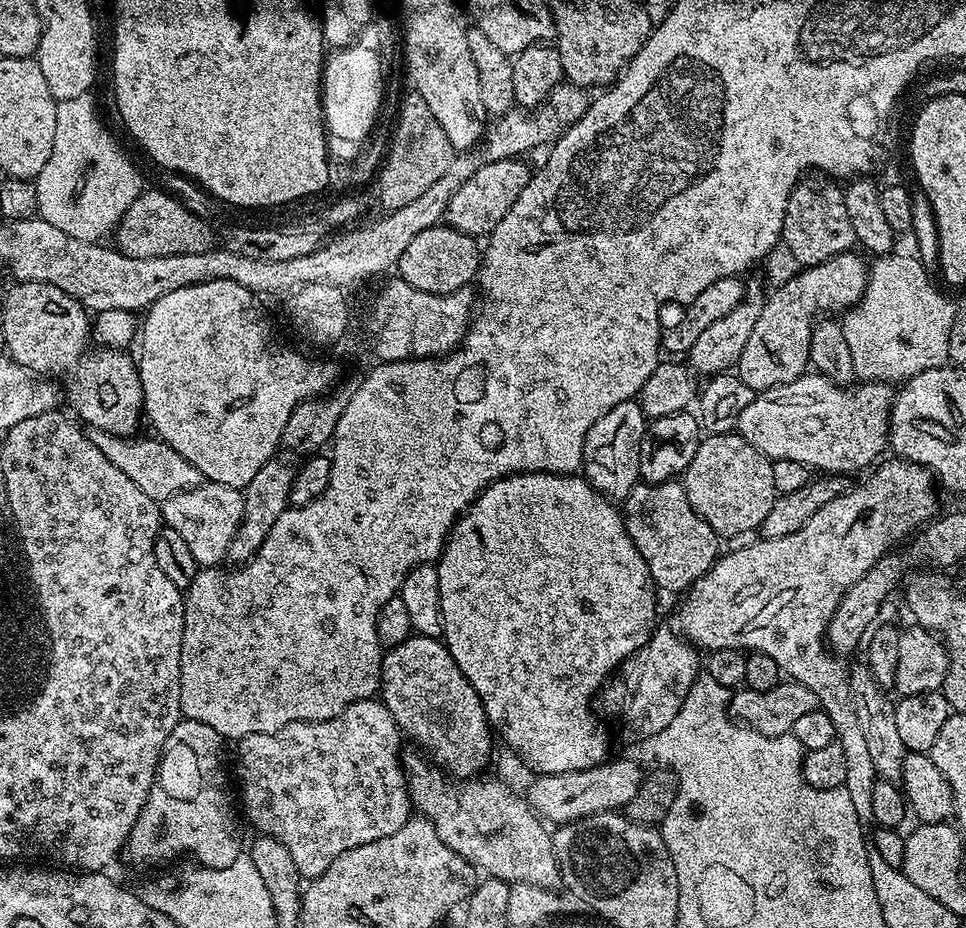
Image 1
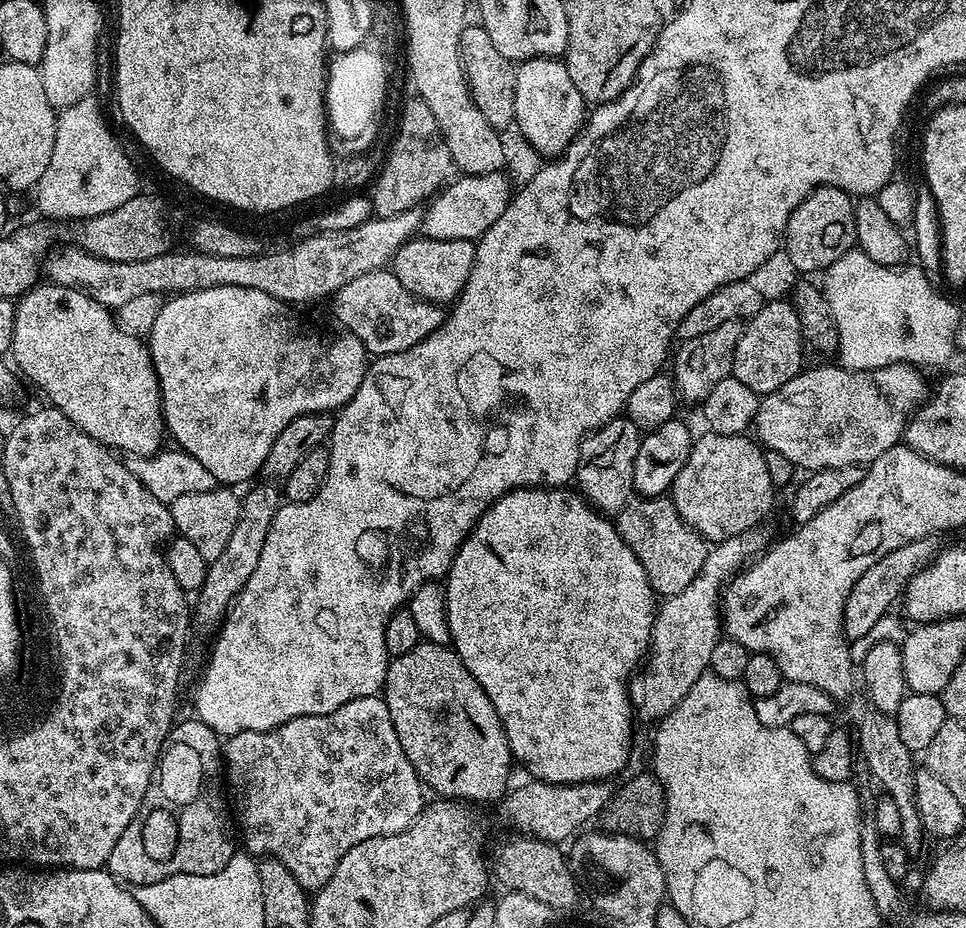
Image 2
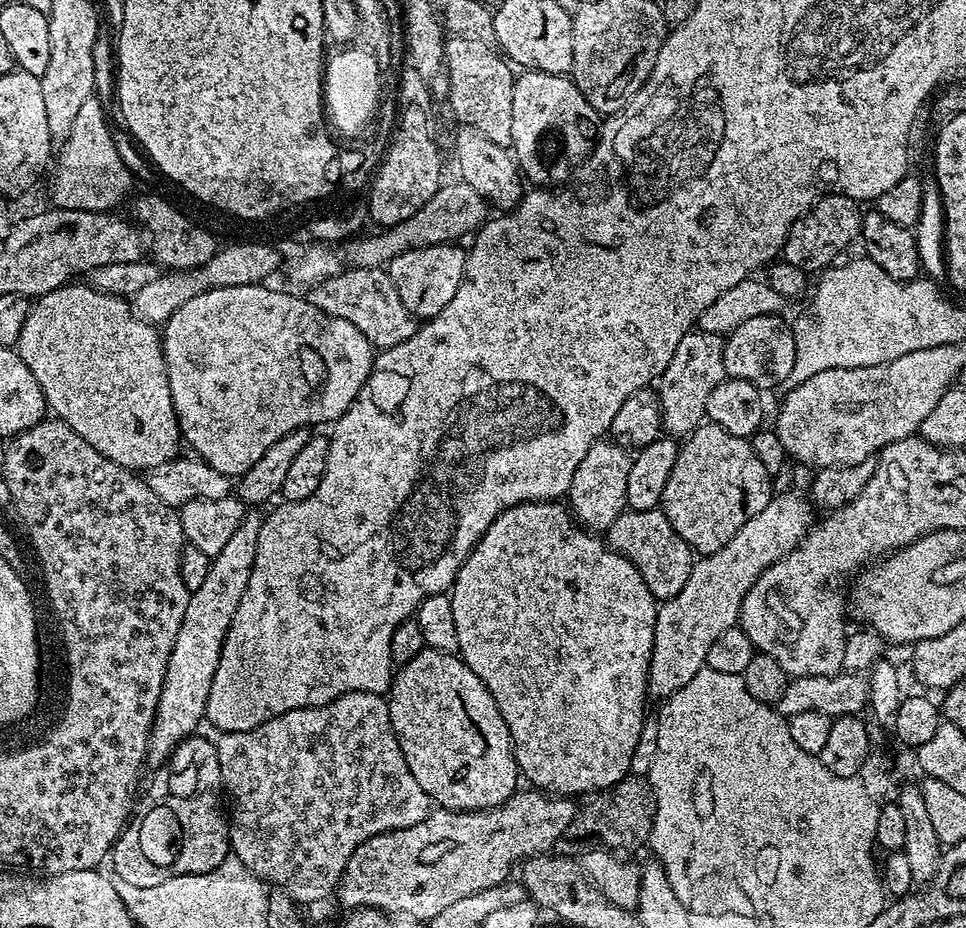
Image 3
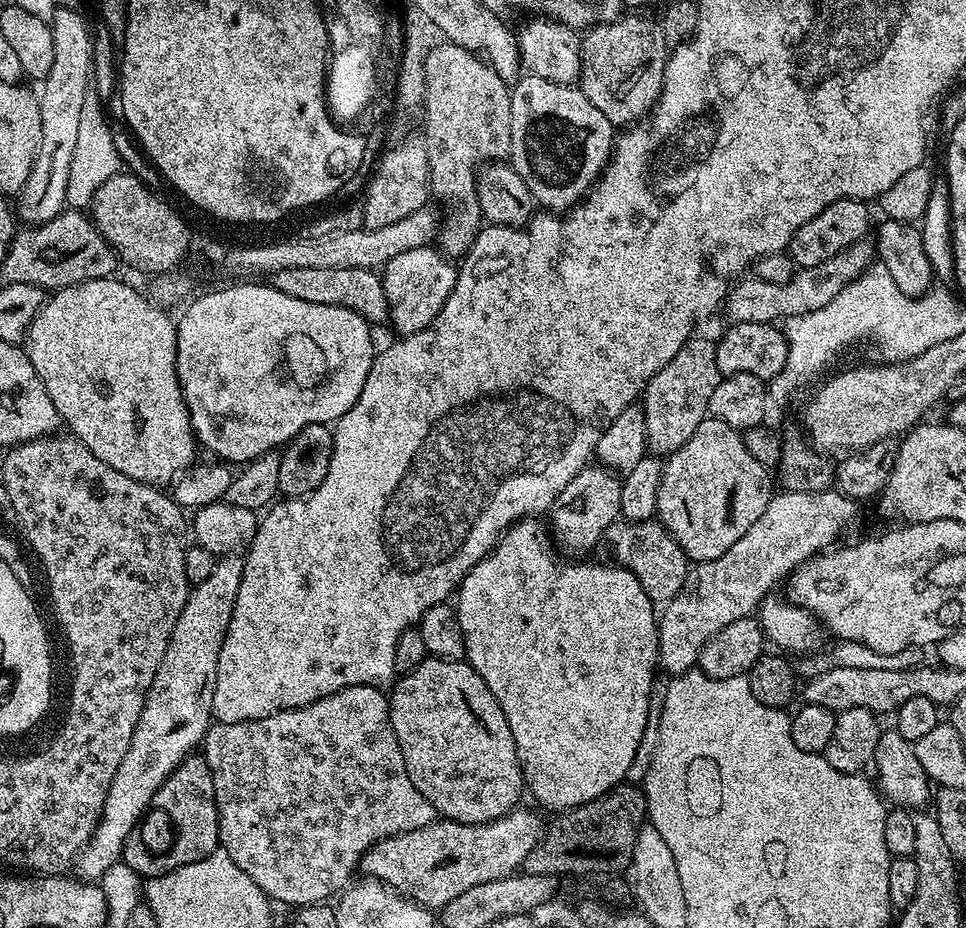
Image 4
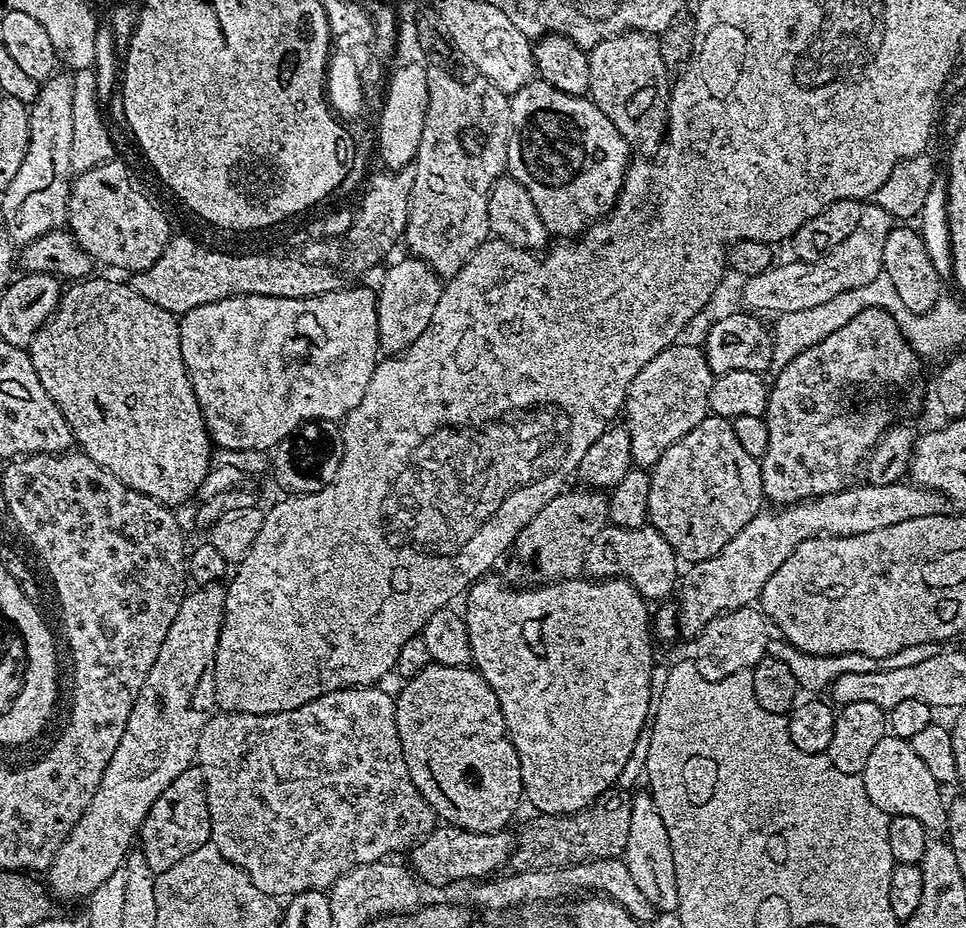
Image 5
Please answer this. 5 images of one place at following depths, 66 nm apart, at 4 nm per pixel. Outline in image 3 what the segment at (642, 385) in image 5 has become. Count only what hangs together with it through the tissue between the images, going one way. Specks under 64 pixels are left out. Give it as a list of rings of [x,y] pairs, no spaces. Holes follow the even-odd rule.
[[[693,330],[687,332],[678,342],[678,350],[674,358],[670,358],[670,366],[658,377],[658,395],[662,410],[663,431],[672,438],[687,438],[695,428],[700,427],[706,420],[706,398],[710,398],[710,390],[726,379],[724,374],[724,342],[725,337],[718,332],[701,332]]]

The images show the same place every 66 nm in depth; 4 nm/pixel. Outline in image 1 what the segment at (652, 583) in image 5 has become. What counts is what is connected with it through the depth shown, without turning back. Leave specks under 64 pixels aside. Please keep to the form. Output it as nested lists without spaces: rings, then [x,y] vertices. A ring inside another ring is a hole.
[[[679,479],[661,484],[637,482],[622,502],[622,515],[630,542],[642,554],[642,562],[646,562],[646,570],[650,570],[650,578],[661,593],[687,592],[715,566],[721,555],[721,537],[690,506]]]

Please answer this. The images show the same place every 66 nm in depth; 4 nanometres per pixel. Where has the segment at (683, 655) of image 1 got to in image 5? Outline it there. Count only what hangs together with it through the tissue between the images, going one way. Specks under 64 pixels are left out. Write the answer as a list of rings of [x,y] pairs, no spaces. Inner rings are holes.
[[[901,482],[898,484],[869,484],[861,483],[861,488],[857,486],[849,486],[843,488],[840,492],[834,494],[826,494],[825,496],[817,496],[814,500],[803,500],[801,504],[790,504],[781,507],[779,510],[761,510],[754,518],[750,518],[750,522],[746,522],[746,526],[742,526],[742,530],[738,530],[738,534],[734,534],[734,538],[730,538],[730,542],[726,542],[726,546],[722,546],[722,550],[718,554],[714,554],[705,560],[697,560],[691,565],[692,568],[688,573],[683,573],[682,583],[678,588],[678,597],[680,596],[681,604],[678,604],[678,628],[681,633],[684,632],[689,638],[695,638],[700,635],[703,630],[714,618],[718,618],[723,612],[732,612],[735,608],[746,608],[755,605],[760,599],[762,590],[766,586],[766,582],[770,582],[774,572],[778,570],[778,566],[782,566],[782,562],[786,562],[786,558],[790,558],[790,554],[794,554],[794,550],[798,550],[798,546],[802,546],[802,542],[806,542],[815,536],[853,536],[854,534],[866,534],[870,530],[882,530],[882,526],[895,526],[898,522],[906,522],[910,518],[926,518],[927,516],[938,516],[945,511],[946,497],[941,492],[935,492],[932,488],[922,488],[915,482]]]

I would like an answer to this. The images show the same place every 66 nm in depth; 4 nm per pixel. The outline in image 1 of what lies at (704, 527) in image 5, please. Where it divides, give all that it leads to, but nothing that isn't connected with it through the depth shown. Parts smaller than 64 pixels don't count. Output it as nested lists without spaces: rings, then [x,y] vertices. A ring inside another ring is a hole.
[[[735,431],[723,432],[717,436],[705,435],[698,446],[698,454],[694,454],[690,466],[682,473],[682,483],[690,506],[721,538],[740,536],[751,528],[752,531],[759,529],[766,514],[770,514],[770,506],[774,506],[778,495],[774,486],[772,461],[757,448],[750,446],[750,442],[746,442],[746,438],[742,438]]]

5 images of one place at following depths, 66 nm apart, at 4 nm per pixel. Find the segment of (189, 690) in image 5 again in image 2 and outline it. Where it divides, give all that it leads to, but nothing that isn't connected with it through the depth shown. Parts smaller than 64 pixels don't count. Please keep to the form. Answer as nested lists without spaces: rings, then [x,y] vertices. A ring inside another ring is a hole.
[[[260,482],[257,488],[249,487],[248,493],[243,493],[238,522],[234,522],[234,530],[230,533],[230,539],[226,541],[225,548],[218,558],[214,558],[208,565],[206,582],[202,582],[198,595],[194,600],[194,620],[200,624],[219,625],[224,617],[228,615],[229,608],[236,600],[237,594],[250,582],[250,574],[254,574],[254,569],[258,566],[258,558],[262,558],[262,546],[266,542],[266,534],[270,534],[270,522],[274,522],[274,514],[278,514],[282,503],[282,492],[275,483]]]

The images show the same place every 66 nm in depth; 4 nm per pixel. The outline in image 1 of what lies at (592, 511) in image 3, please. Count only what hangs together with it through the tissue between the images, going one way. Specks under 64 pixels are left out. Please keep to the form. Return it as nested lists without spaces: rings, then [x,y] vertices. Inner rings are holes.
[[[630,399],[602,414],[586,434],[580,459],[582,475],[594,490],[613,502],[623,502],[640,480],[640,447],[645,427],[644,412],[635,399]]]

